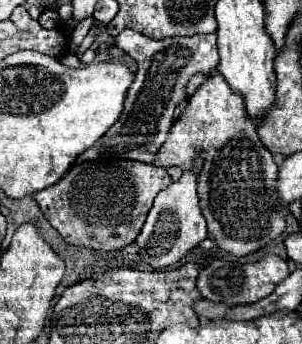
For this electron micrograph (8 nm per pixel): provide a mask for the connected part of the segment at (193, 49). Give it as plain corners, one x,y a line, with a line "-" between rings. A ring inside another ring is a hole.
122,30
116,36
116,46
130,54
138,62
136,78
128,90
126,104
122,116
114,126
96,142
96,146
88,148
80,158
96,160
96,158
128,158
140,162
154,162
160,146
168,138
168,130
172,128
174,108
188,100
186,84
194,74
208,76
218,66
218,48
216,34
196,34
196,36
176,36
164,40
152,40
134,30

